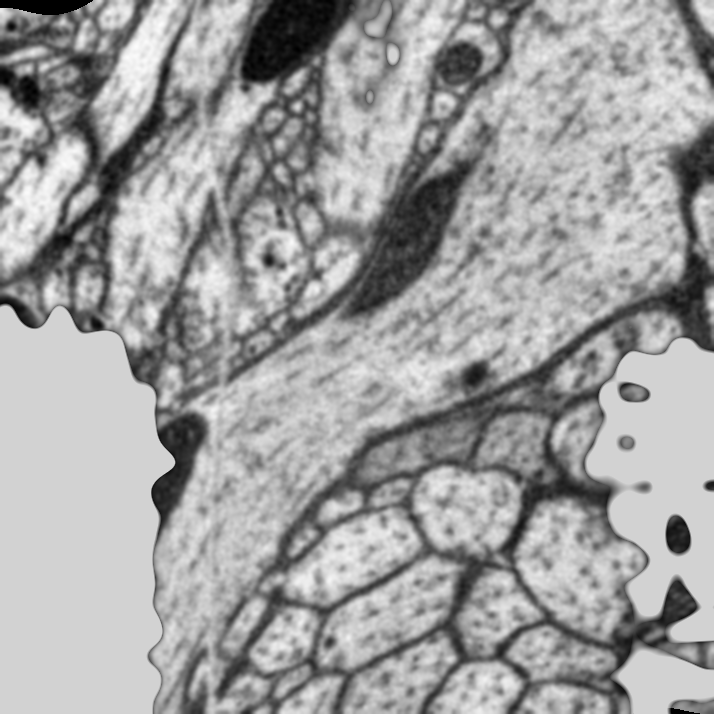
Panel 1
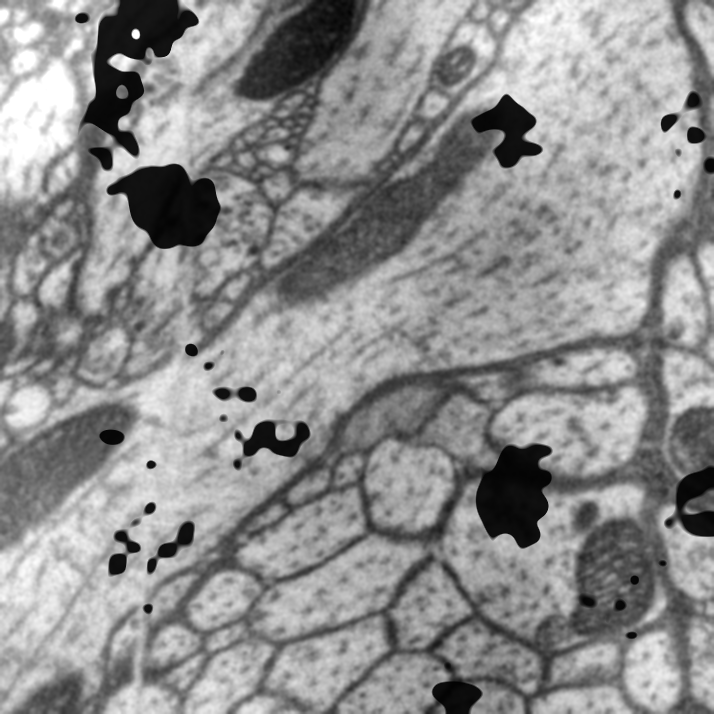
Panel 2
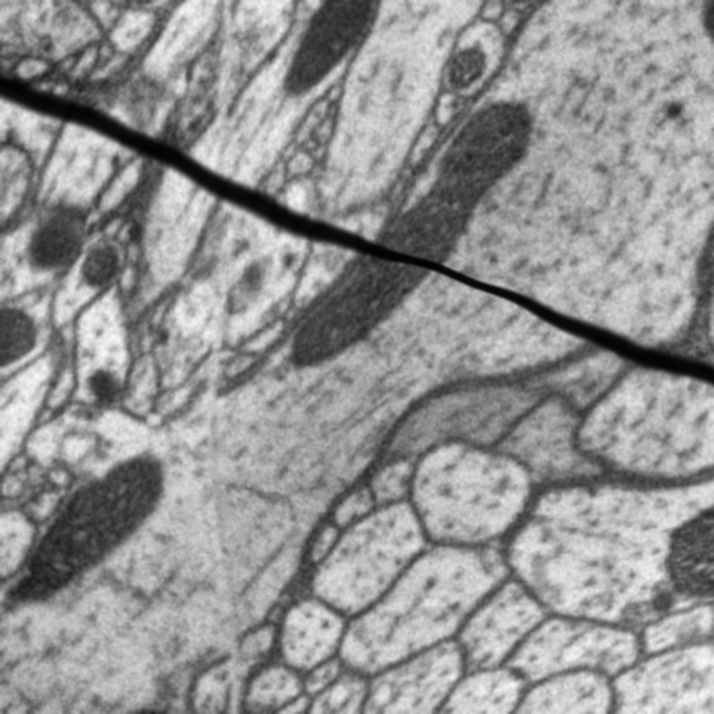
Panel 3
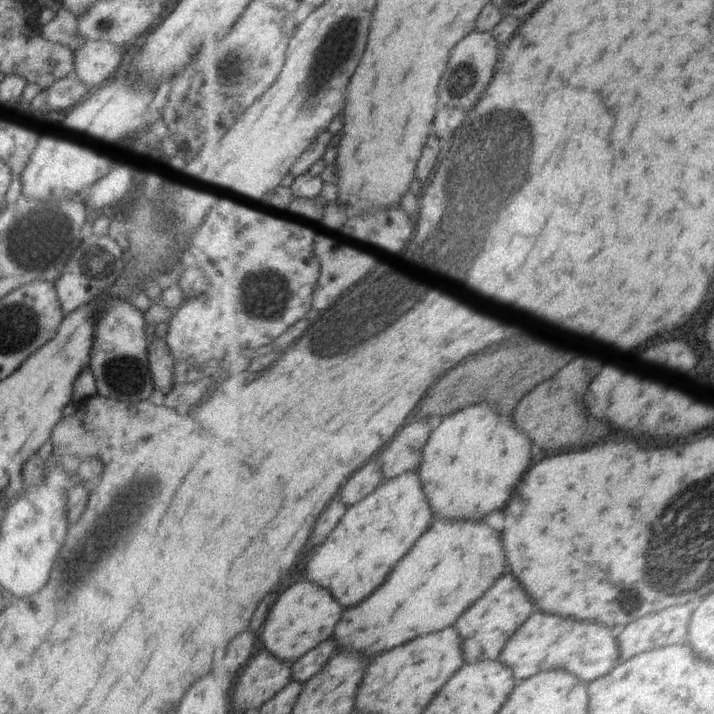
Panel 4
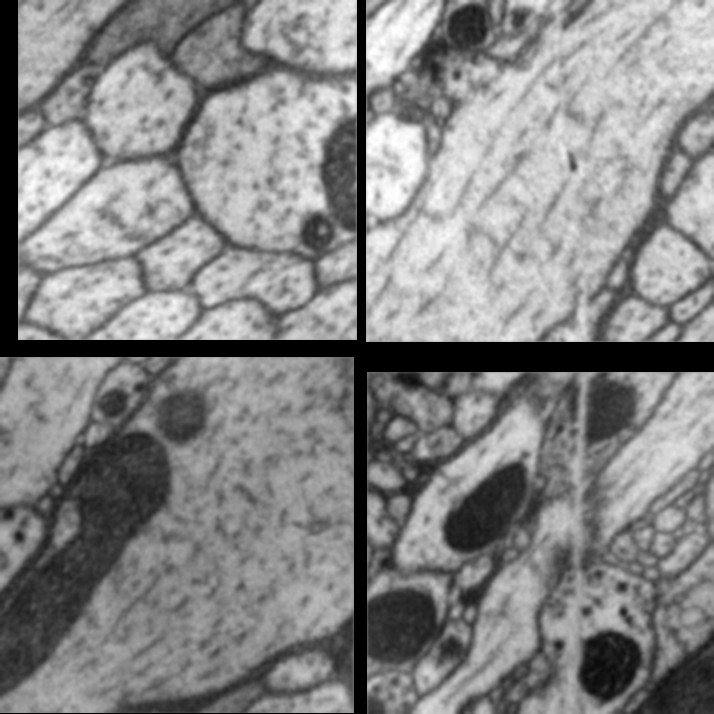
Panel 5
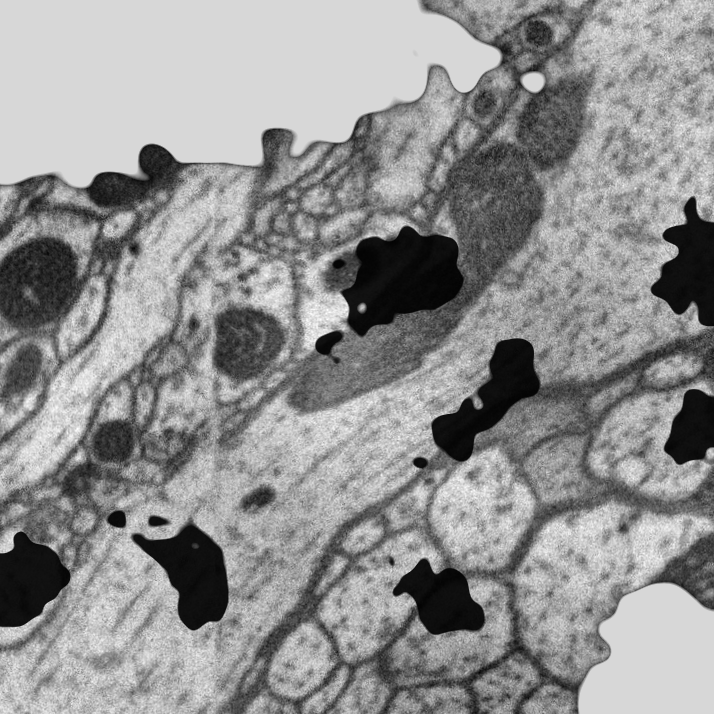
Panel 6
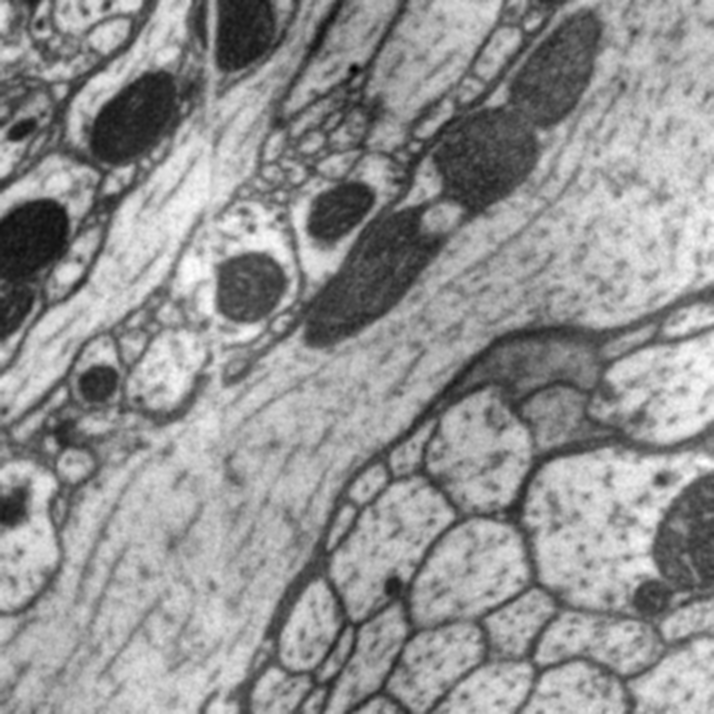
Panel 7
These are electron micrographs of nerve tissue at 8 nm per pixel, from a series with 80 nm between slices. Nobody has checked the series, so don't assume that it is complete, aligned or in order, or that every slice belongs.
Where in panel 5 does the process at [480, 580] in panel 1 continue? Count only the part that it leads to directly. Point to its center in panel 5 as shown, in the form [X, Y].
[173, 261]

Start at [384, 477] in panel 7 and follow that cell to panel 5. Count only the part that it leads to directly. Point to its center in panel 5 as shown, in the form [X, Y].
[25, 130]

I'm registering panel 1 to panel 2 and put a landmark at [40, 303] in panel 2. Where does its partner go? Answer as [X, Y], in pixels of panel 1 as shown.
[83, 319]

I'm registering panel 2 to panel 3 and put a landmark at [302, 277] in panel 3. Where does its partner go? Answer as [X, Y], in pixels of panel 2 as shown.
[268, 240]

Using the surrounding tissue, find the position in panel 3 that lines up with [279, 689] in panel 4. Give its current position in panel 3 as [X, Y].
[297, 692]

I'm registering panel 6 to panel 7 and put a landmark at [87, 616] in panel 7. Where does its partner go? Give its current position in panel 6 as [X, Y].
[83, 652]

